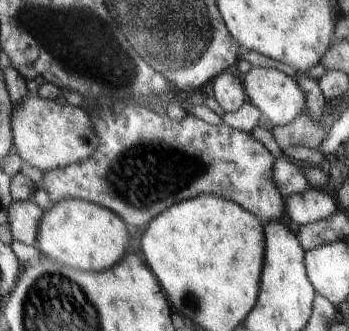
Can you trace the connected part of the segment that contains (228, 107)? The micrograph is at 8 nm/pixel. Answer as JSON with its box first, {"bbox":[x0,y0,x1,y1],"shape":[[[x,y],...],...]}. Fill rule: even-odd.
{"bbox":[213,71,246,112],"shape":[[[234,71],[223,72],[213,80],[213,97],[225,112],[237,111],[246,101],[242,77]]]}

